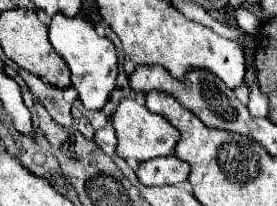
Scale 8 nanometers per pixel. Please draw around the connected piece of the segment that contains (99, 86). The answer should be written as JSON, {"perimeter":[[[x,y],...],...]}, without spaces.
{"perimeter":[[[53,16],[49,24],[49,42],[55,52],[67,62],[71,70],[71,86],[77,90],[81,104],[87,110],[101,110],[109,100],[109,94],[115,88],[117,80],[117,52],[109,38],[103,38],[95,32],[93,24],[81,16]]]}

